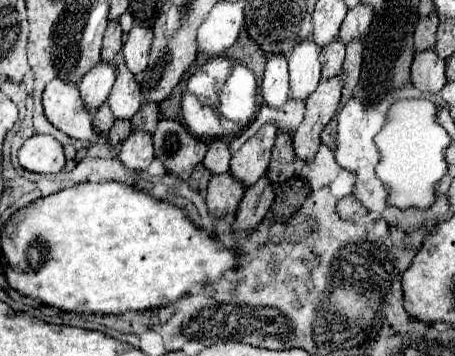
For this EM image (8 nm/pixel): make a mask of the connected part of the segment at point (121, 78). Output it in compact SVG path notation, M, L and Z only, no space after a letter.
M119 68L117 80L113 84L113 90L111 90L107 102L109 102L115 118L131 120L133 114L139 110L139 106L143 102L141 88L137 86L135 76L127 68Z

